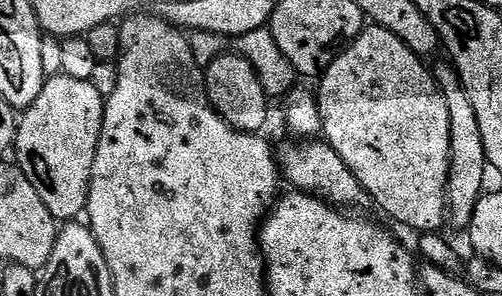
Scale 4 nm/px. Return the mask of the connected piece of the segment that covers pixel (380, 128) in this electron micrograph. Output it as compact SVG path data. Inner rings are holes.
M371 24L369 27L363 28L361 35L338 54L336 60L327 67L326 72L321 74L320 80L317 82L317 84L319 83L318 89L316 88L320 119L322 120L321 136L326 144L334 148L336 155L340 155L340 159L344 159L348 171L352 171L352 175L356 175L356 179L362 185L362 190L371 202L375 201L392 220L399 221L400 224L407 225L410 229L415 229L415 234L418 235L439 232L443 228L441 225L447 224L446 184L448 183L450 163L448 106L445 103L444 95L431 76L431 70L427 67L425 69L422 65L425 65L423 58L416 56L403 41L396 39L396 35L392 35L392 31L384 31L379 25Z

